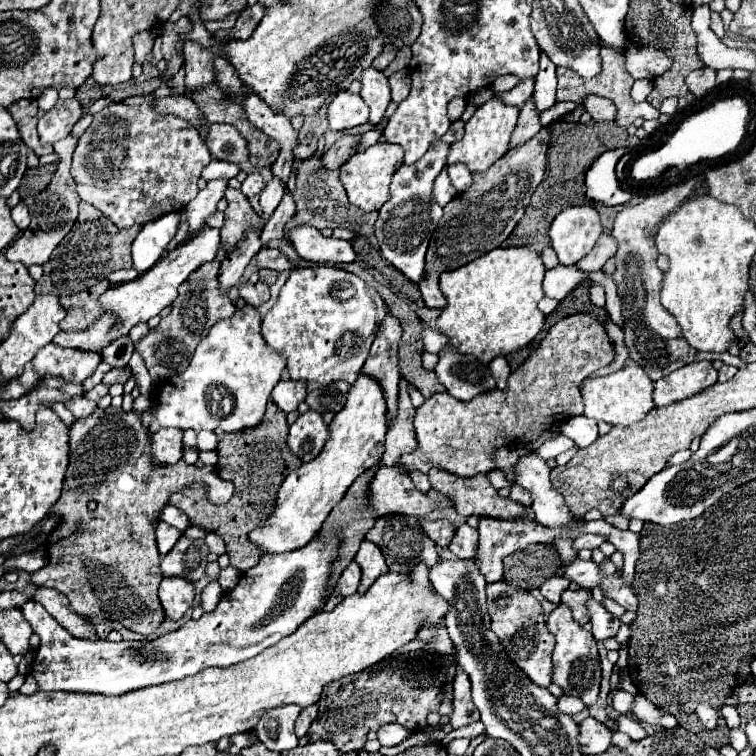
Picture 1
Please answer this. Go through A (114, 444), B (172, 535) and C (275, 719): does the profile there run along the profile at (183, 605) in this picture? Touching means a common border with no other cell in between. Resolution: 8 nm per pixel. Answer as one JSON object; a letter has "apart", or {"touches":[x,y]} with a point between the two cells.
{"A":{"touches":[159,599]},"B":"apart","C":"apart"}

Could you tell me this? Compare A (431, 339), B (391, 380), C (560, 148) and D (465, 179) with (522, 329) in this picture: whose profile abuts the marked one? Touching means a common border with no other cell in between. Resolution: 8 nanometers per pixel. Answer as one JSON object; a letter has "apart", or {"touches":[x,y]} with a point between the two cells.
{"A":{"touches":[445,336]},"B":"apart","C":{"touches":[521,247]},"D":"apart"}

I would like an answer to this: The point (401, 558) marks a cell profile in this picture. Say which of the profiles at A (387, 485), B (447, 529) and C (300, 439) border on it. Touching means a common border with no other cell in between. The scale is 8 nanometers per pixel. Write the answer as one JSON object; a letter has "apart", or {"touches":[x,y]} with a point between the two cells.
{"A":{"touches":[399,514]},"B":{"touches":[427,535]},"C":"apart"}

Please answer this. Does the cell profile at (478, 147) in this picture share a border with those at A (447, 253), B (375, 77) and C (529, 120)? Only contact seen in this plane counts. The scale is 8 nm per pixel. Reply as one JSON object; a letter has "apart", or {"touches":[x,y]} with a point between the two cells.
{"A":{"touches":[491,165]},"B":"apart","C":{"touches":[513,129]}}

